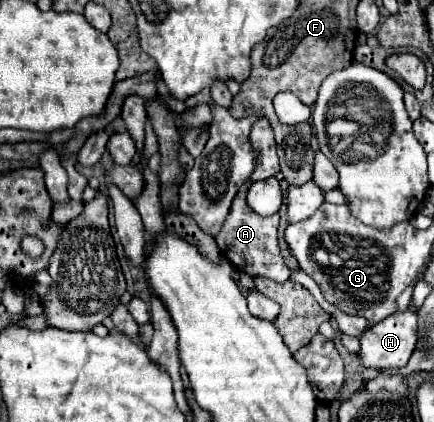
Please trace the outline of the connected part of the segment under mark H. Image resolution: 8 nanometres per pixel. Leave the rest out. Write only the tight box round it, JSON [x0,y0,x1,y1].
[357,308,417,370]

